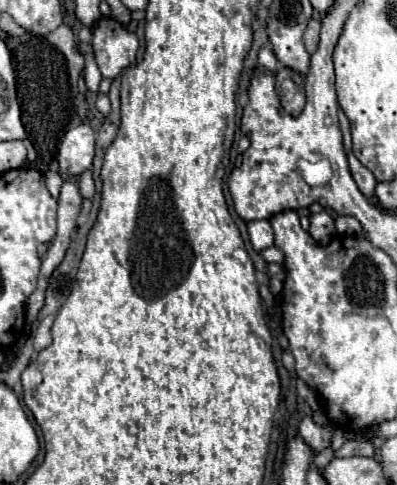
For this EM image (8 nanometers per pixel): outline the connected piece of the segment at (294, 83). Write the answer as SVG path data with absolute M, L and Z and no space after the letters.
M280 66L280 70L276 72L276 94L280 98L282 108L288 114L298 116L304 108L304 102L306 102L304 78L298 72L294 72L286 66Z

